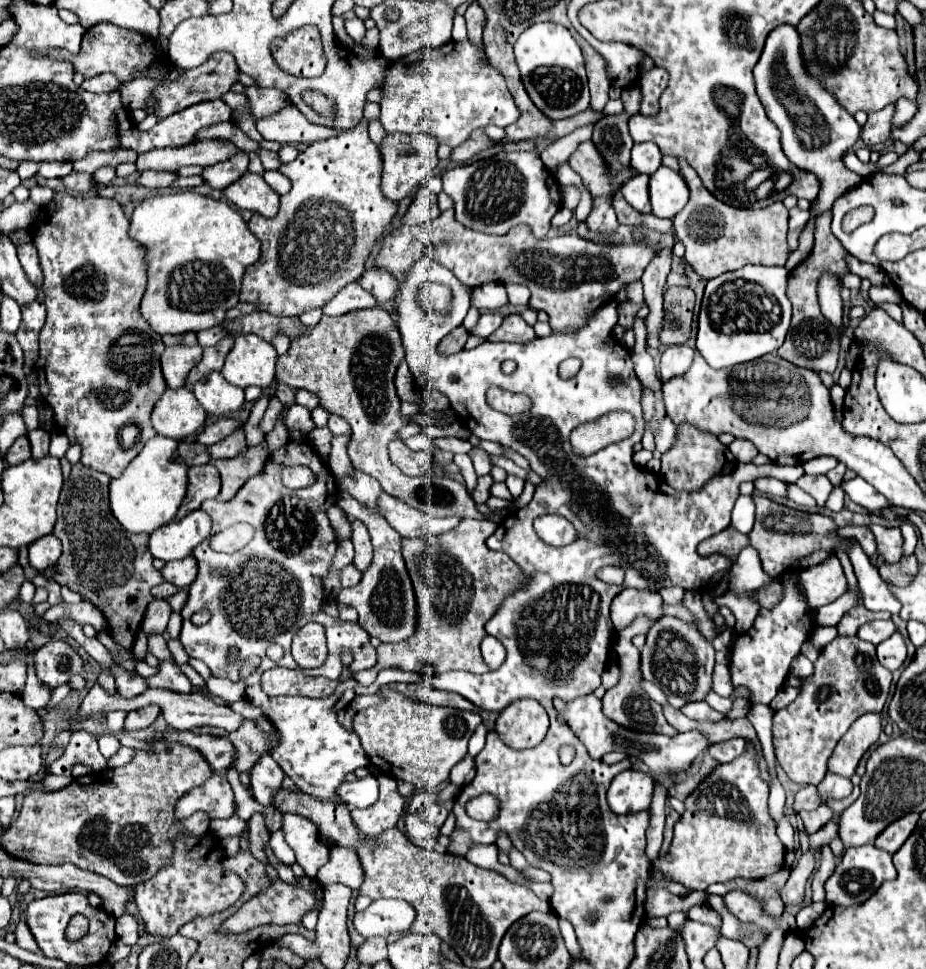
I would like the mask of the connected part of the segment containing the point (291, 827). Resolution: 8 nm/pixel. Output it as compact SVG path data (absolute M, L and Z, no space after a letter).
M283 813L283 833L287 845L295 851L297 863L303 867L307 877L315 877L319 867L323 867L329 859L329 847L321 841L317 827L301 815Z

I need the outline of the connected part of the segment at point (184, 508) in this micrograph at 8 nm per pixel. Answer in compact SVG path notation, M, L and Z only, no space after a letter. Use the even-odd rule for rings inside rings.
M213 463L189 467L187 497L179 507L177 519L183 519L193 509L199 509L205 499L215 499L219 495L219 489L221 489L219 471L217 471L217 467Z

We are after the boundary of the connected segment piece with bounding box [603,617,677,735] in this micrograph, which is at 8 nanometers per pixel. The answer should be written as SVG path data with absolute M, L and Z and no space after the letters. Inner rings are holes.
M637 619L633 625L629 625L627 629L617 633L617 641L615 641L615 653L619 657L619 683L613 689L607 689L605 697L603 697L603 713L613 719L615 723L629 727L629 729L637 729L637 731L645 731L645 733L665 733L665 735L675 735L677 731L665 721L661 705L655 703L645 689L641 687L643 675L641 675L641 657L639 657L639 649L631 643L631 637L635 637L637 633L643 633L645 629L649 629L649 619Z

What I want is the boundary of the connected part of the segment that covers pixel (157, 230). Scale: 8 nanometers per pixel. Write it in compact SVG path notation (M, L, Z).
M193 191L141 201L133 211L129 237L145 247L147 289L141 313L159 335L221 325L225 313L239 303L243 269L261 253L257 237L235 209Z

